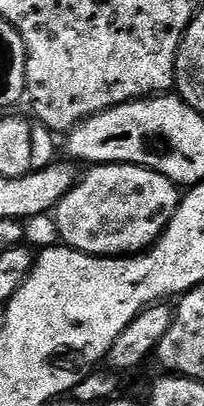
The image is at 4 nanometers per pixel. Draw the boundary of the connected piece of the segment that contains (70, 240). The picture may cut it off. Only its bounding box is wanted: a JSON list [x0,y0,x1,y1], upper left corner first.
[53,163,180,257]

